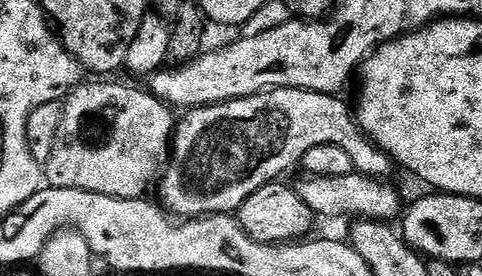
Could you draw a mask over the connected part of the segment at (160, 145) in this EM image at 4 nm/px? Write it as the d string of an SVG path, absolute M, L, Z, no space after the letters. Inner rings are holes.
M83 81L66 96L62 103L62 116L60 117L60 133L56 133L56 149L52 149L52 157L44 165L44 179L51 187L63 187L64 189L88 189L92 193L104 193L108 197L120 197L121 199L141 199L147 194L150 186L155 186L160 172L164 167L164 160L172 150L172 140L176 126L176 115L163 100L158 99L149 90L141 91L138 87L129 87L126 83L110 83L114 81Z

